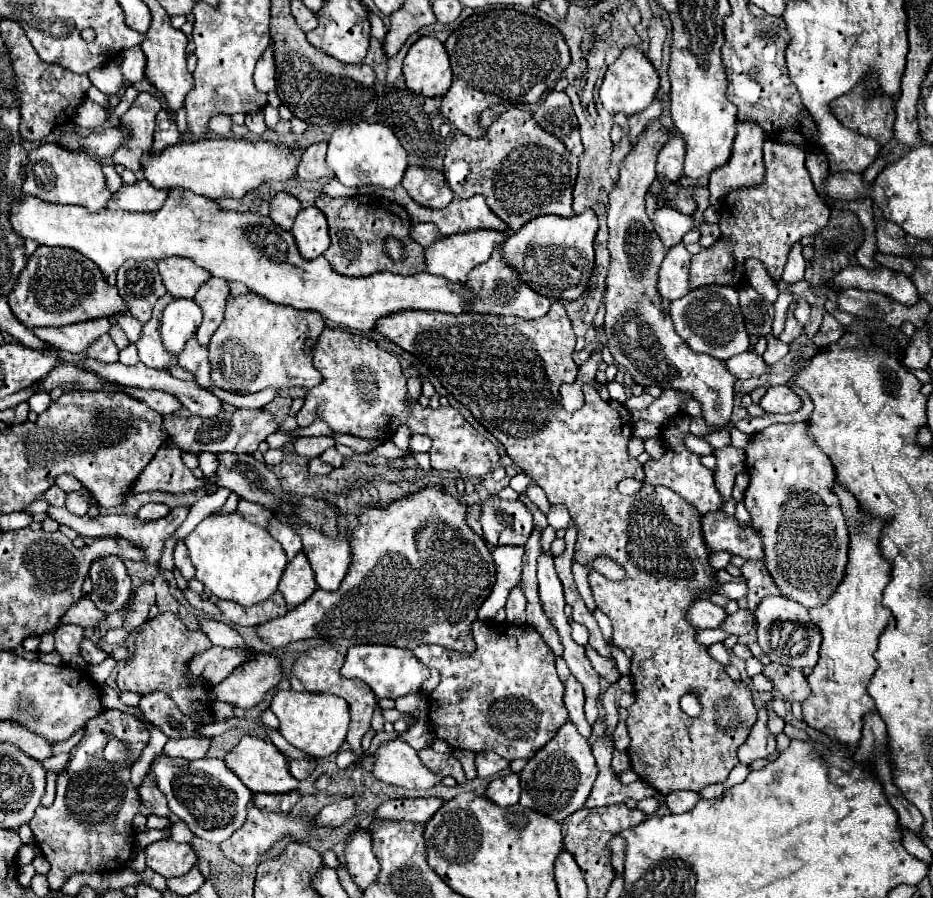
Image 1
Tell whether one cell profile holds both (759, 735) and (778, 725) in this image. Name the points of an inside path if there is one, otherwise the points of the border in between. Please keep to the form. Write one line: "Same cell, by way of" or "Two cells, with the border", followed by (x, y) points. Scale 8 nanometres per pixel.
Two cells, with the border (765, 705), (767, 707), (767, 712), (769, 714), (769, 719), (767, 722), (768, 729), (776, 736)

